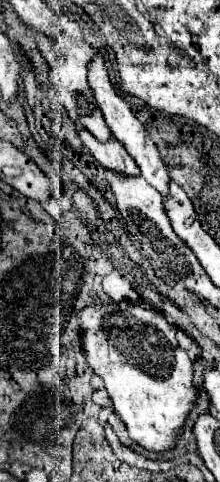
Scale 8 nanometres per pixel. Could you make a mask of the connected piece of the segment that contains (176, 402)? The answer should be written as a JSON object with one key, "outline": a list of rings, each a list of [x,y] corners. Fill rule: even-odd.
{"outline":[[[128,302],[118,304],[94,304],[80,310],[78,316],[82,328],[80,328],[80,340],[82,340],[82,354],[86,356],[88,366],[104,380],[104,388],[114,404],[116,414],[122,418],[122,422],[128,428],[128,434],[134,442],[144,446],[146,450],[168,450],[174,446],[174,432],[178,432],[190,410],[196,402],[196,388],[192,384],[192,360],[188,354],[178,346],[176,332],[168,324],[162,312],[156,312],[152,308],[144,306],[132,306]]]}

